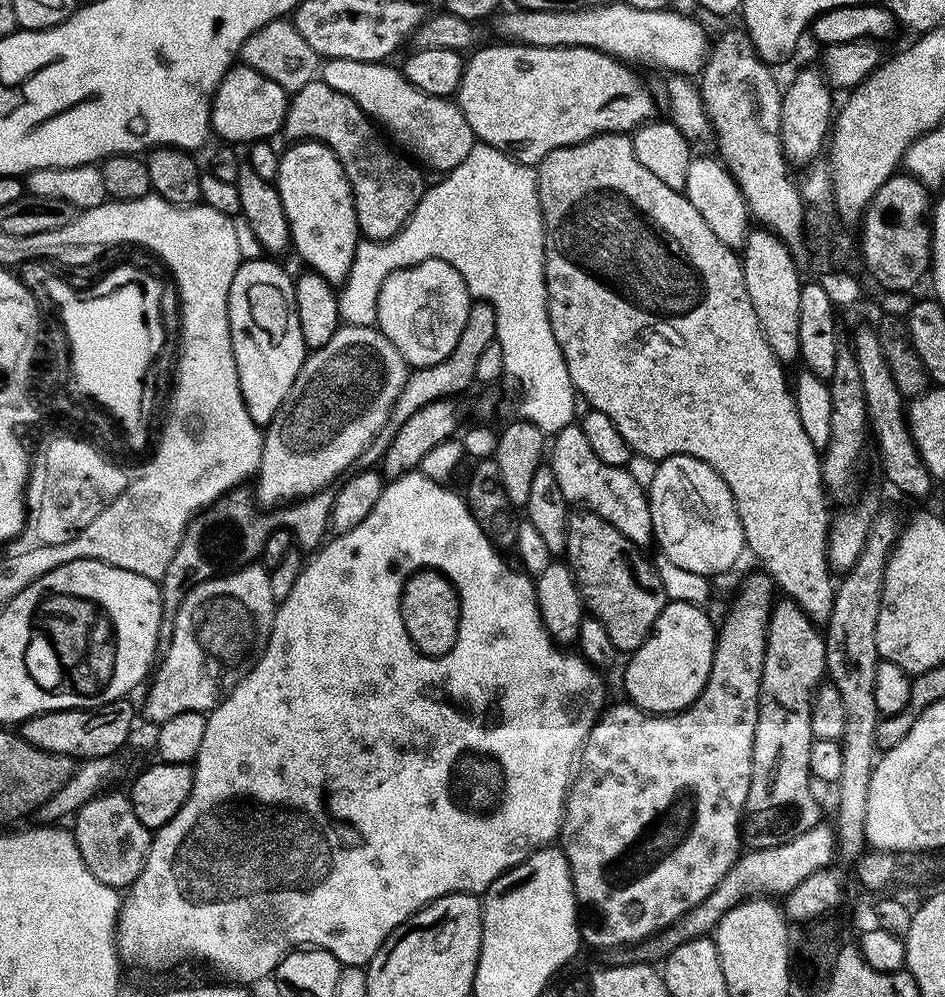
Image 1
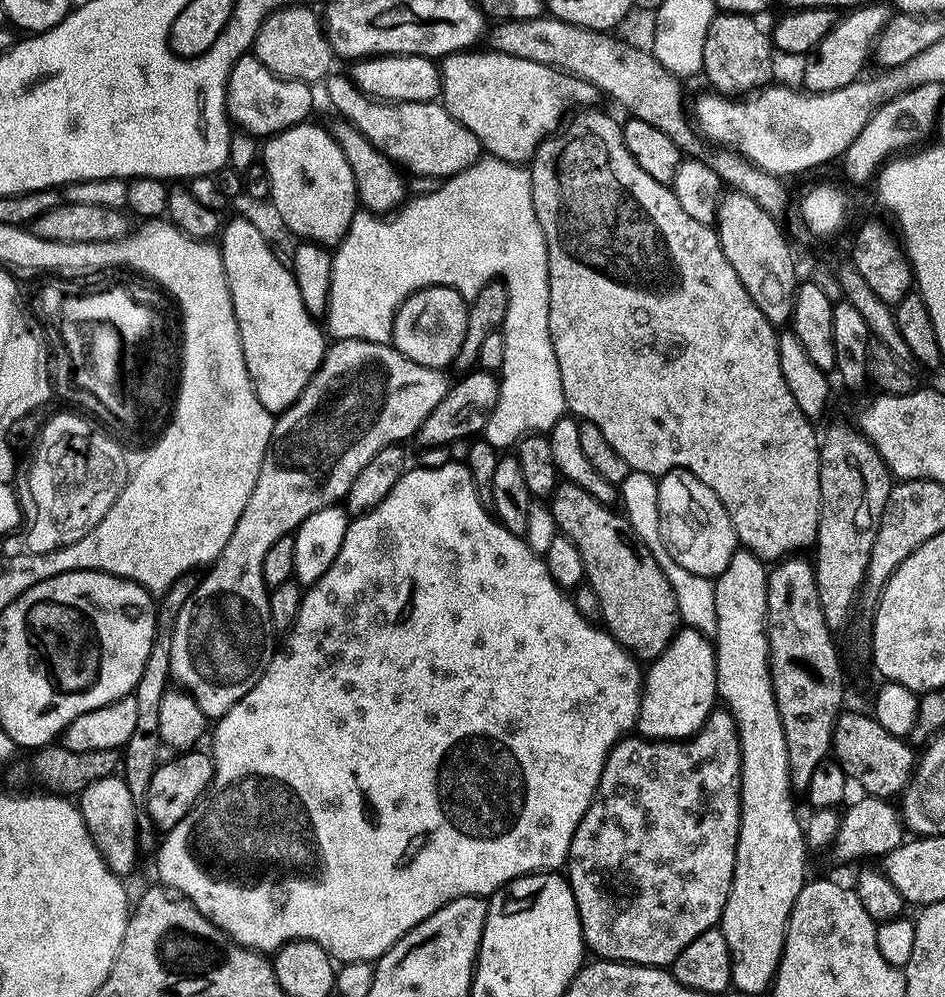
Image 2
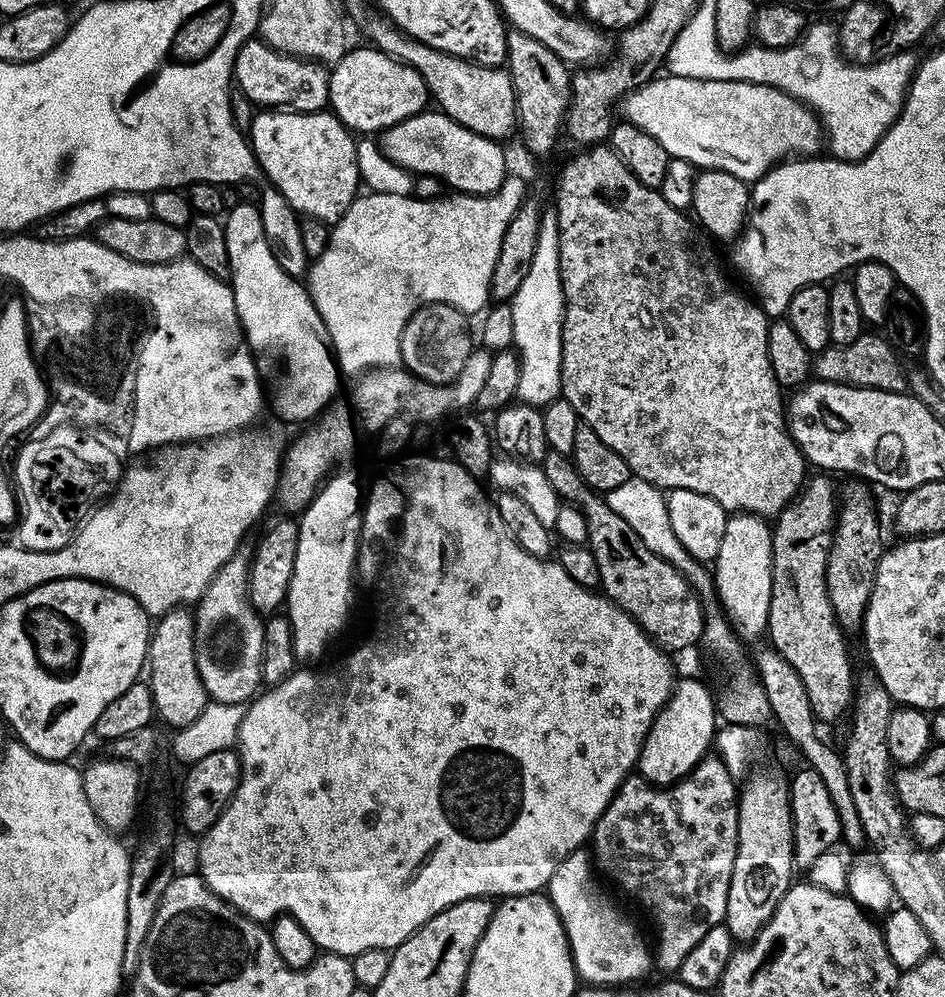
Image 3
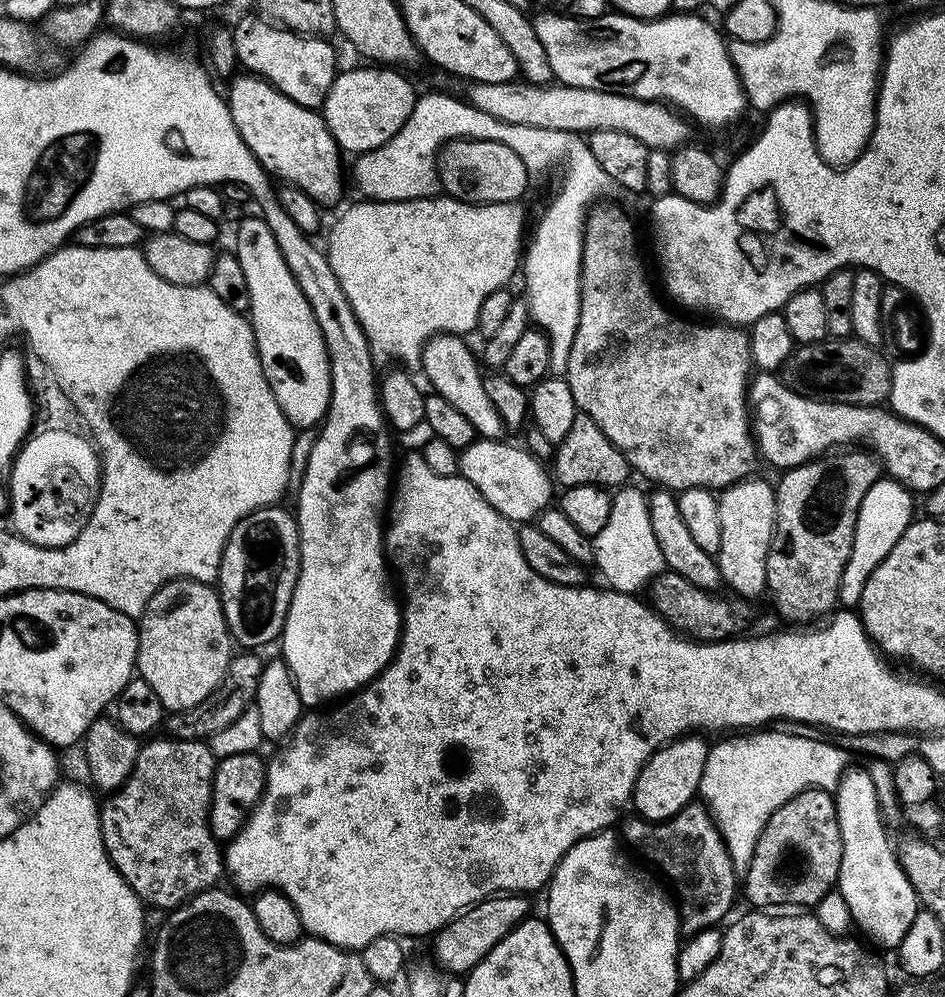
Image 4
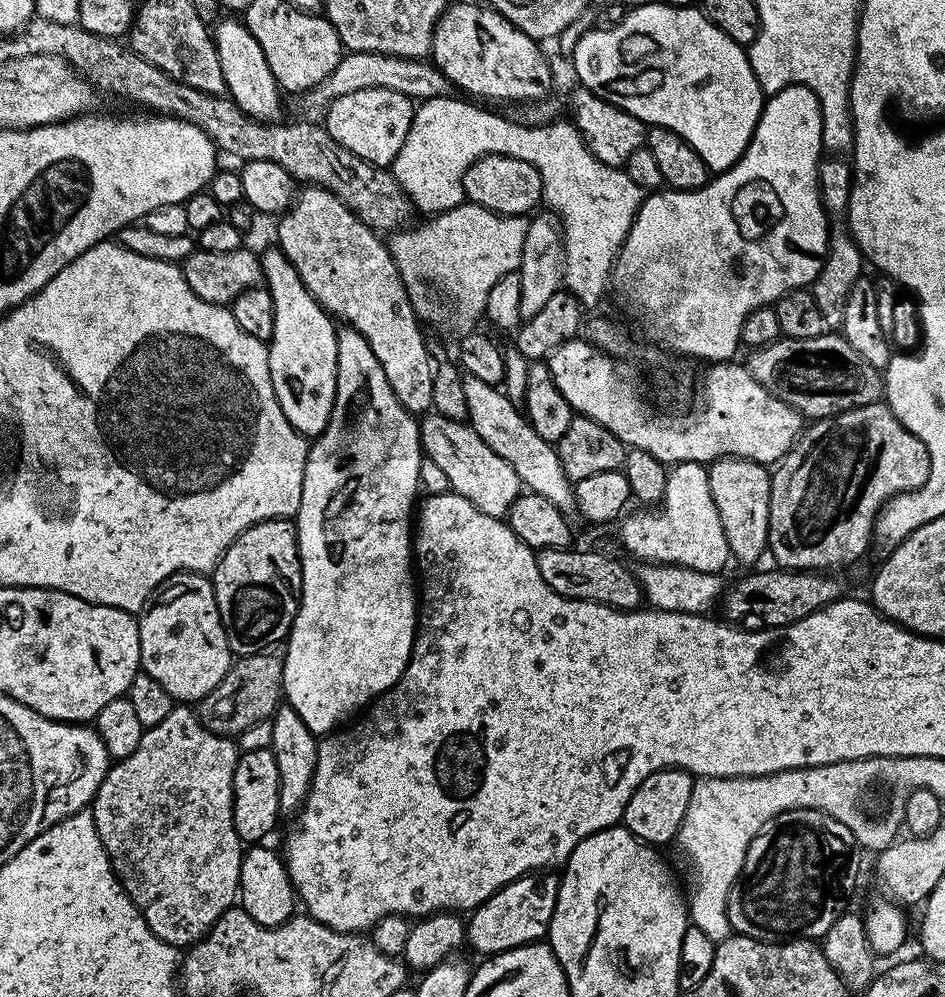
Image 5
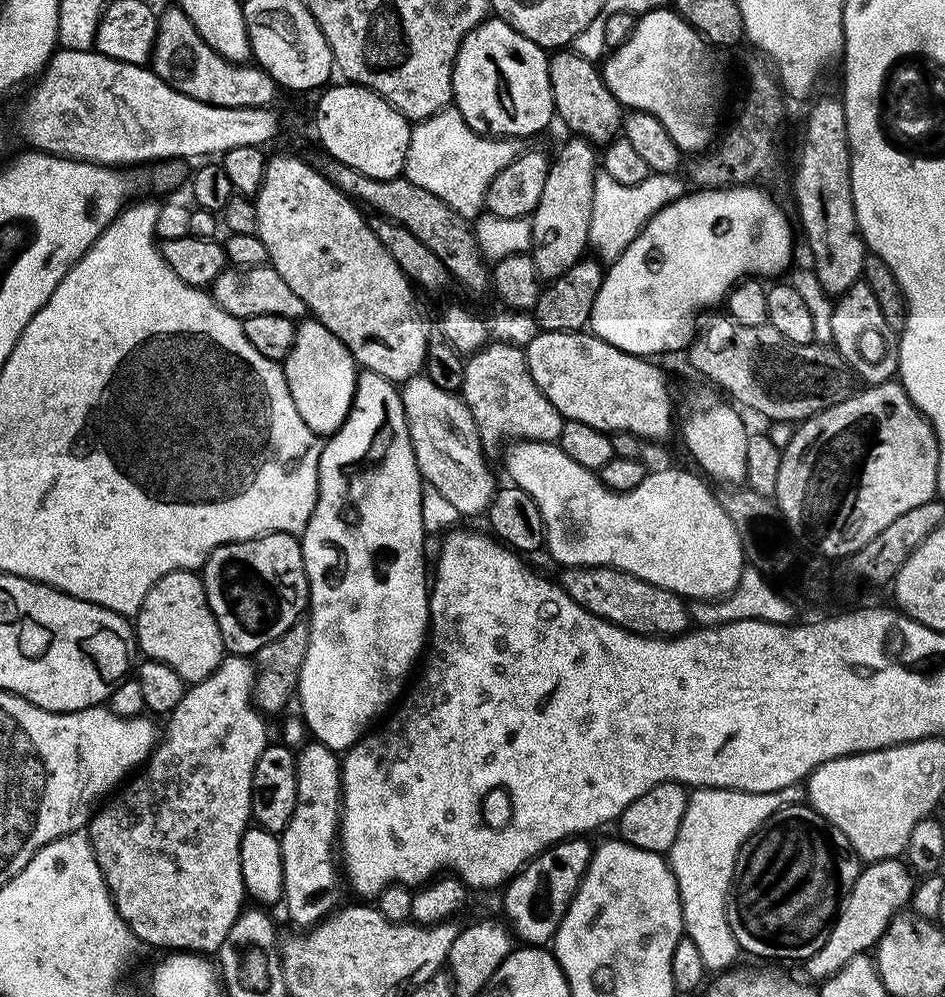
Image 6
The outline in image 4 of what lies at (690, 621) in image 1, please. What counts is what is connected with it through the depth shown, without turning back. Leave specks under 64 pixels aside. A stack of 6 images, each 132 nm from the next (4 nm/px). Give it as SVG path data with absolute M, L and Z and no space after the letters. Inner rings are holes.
M681 734L649 756L632 787L630 804L636 807L635 815L639 819L653 822L669 820L697 799L710 747L709 741L703 739L707 740L700 734Z

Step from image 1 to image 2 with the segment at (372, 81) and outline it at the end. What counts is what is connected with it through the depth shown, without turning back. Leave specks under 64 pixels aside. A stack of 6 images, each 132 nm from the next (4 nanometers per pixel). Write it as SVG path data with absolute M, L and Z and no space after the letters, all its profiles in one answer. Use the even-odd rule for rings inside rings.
M329 75L323 81L322 89L328 95L337 117L353 124L382 154L386 154L401 169L420 176L440 176L447 178L466 170L475 160L479 160L482 149L478 138L466 130L466 126L453 118L443 103L398 102L397 104L374 100L365 96L352 80L351 75ZM409 168L409 169L408 169Z

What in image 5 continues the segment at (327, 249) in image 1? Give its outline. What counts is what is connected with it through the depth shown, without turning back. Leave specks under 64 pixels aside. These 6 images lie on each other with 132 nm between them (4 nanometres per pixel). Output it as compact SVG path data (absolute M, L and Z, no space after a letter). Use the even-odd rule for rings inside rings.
M224 19L215 21L214 39L227 95L247 116L253 116L254 119L265 122L275 121L279 117L276 115L280 112L282 89L266 62L266 54L262 54L262 46L258 46L258 38L250 34L243 19Z

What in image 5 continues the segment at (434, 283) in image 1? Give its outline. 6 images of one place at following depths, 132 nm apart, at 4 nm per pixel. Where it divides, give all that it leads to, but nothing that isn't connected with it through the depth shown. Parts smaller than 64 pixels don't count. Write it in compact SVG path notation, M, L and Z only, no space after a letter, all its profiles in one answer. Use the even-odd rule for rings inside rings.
M465 375L464 389L466 390L466 410L468 411L467 423L478 434L478 438L482 438L482 442L486 442L486 446L490 446L490 450L494 450L494 454L498 454L498 458L506 458L506 462L510 462L510 466L514 466L521 485L527 491L542 494L542 498L550 498L550 502L554 502L554 506L565 510L571 509L574 504L573 481L569 480L562 470L562 462L558 458L555 447L547 444L533 430L532 425L528 423L527 415L521 409L510 406L510 398L506 398L499 387L482 382L482 378Z

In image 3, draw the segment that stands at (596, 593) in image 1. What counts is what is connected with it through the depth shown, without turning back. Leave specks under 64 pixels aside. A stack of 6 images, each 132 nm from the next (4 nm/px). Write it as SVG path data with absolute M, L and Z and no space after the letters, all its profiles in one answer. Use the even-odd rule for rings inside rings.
M550 450L542 467L561 501L575 504L586 518L586 546L598 561L603 595L613 600L623 612L630 614L640 629L665 652L675 654L695 644L697 647L704 634L704 605L687 578L677 568L670 566L670 562L654 554L654 550L650 550L646 542L642 542L642 538L630 530L630 522L610 510L607 499L601 493L593 492L586 482L582 482L582 474L578 474L569 453Z

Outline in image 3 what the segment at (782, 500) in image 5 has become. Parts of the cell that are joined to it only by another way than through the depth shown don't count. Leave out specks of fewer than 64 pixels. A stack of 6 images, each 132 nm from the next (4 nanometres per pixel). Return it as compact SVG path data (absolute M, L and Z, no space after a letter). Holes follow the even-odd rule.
M816 474L813 480L811 477L780 515L775 517L772 528L772 593L766 636L767 639L772 639L769 640L771 647L775 648L778 654L782 654L782 658L786 658L786 662L790 662L794 670L798 670L798 678L802 678L802 686L806 686L806 694L810 698L812 713L818 718L824 718L828 712L827 706L824 705L828 700L828 688L824 685L828 676L832 676L833 682L836 683L838 707L847 709L854 692L852 664L848 661L848 648L844 645L846 634L836 620L826 590L826 562L832 545L832 534L836 530L838 511L838 488L837 485L832 485L832 480L833 477L828 474Z

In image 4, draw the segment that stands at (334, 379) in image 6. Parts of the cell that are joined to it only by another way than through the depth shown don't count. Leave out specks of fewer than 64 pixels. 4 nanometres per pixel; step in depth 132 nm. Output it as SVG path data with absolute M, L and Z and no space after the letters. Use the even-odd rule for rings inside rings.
M248 214L240 220L236 229L236 260L242 262L242 274L246 274L246 290L250 290L250 306L246 316L252 326L252 337L256 340L256 352L260 355L264 377L282 414L293 429L315 429L328 415L328 403L332 397L332 379L322 330L318 330L314 310L310 310L306 294L298 290L298 282L294 282L294 274L290 274L286 258L282 258L282 250L278 250L278 242L268 223L259 215Z

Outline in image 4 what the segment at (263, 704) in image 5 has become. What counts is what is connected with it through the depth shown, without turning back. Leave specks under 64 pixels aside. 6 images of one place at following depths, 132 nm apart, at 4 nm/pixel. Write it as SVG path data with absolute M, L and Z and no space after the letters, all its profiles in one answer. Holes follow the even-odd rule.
M244 650L233 655L228 664L228 672L224 675L224 681L211 692L198 706L190 706L190 710L178 710L171 713L165 719L162 728L173 740L202 740L207 741L220 730L225 730L232 722L239 718L248 707L254 704L256 691L258 690L258 678L262 674L265 661L259 660L257 653L252 650Z

